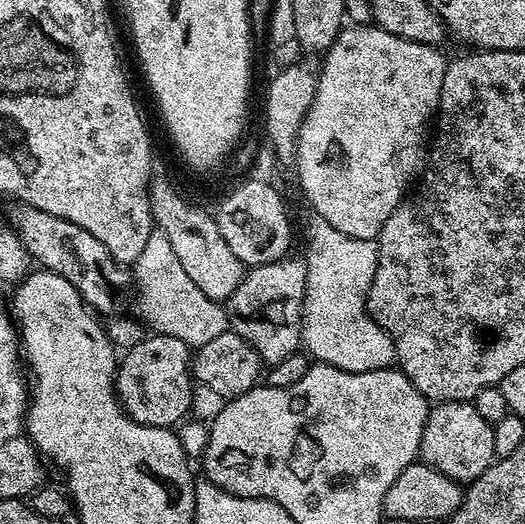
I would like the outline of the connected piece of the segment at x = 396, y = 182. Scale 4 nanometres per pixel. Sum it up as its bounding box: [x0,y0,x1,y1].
[294,23,448,241]

